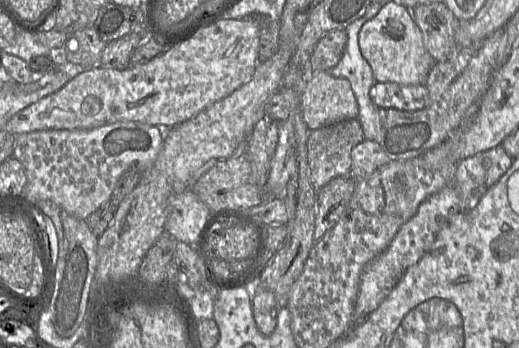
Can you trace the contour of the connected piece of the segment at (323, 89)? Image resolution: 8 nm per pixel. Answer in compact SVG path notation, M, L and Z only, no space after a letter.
M329 71L314 73L305 83L300 94L300 111L310 131L336 122L358 119L359 106L350 83L332 76Z

